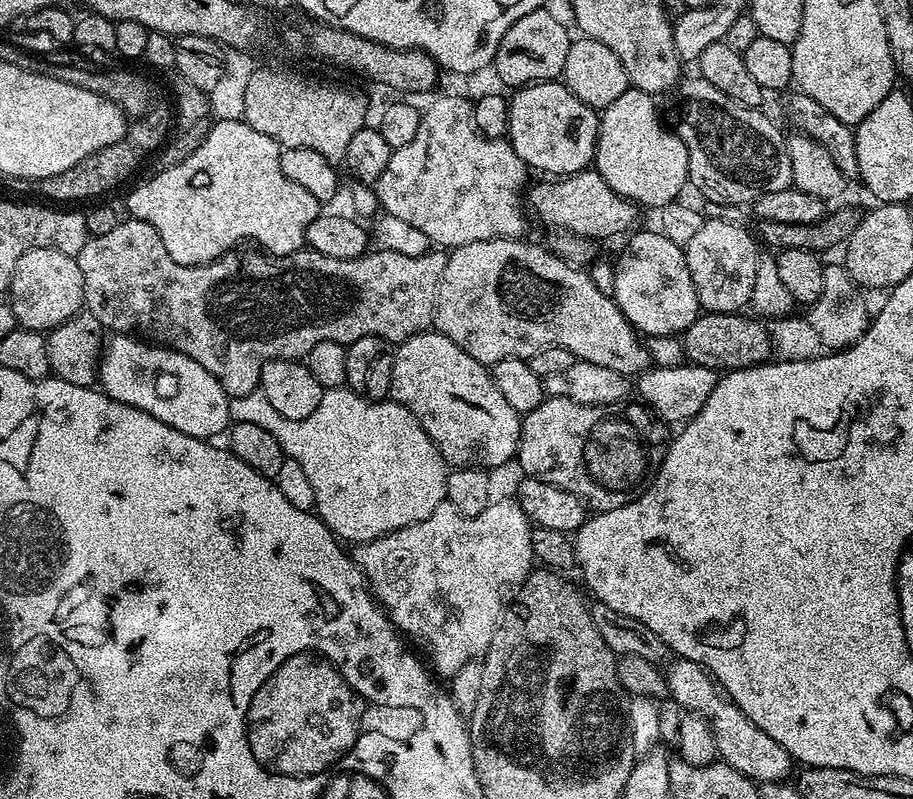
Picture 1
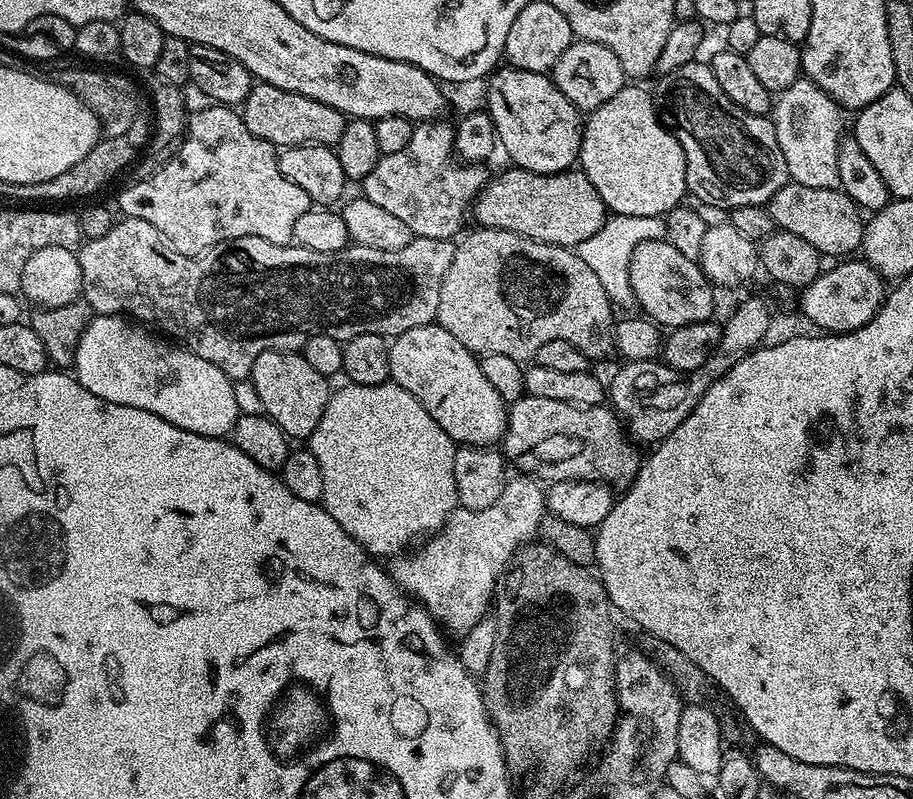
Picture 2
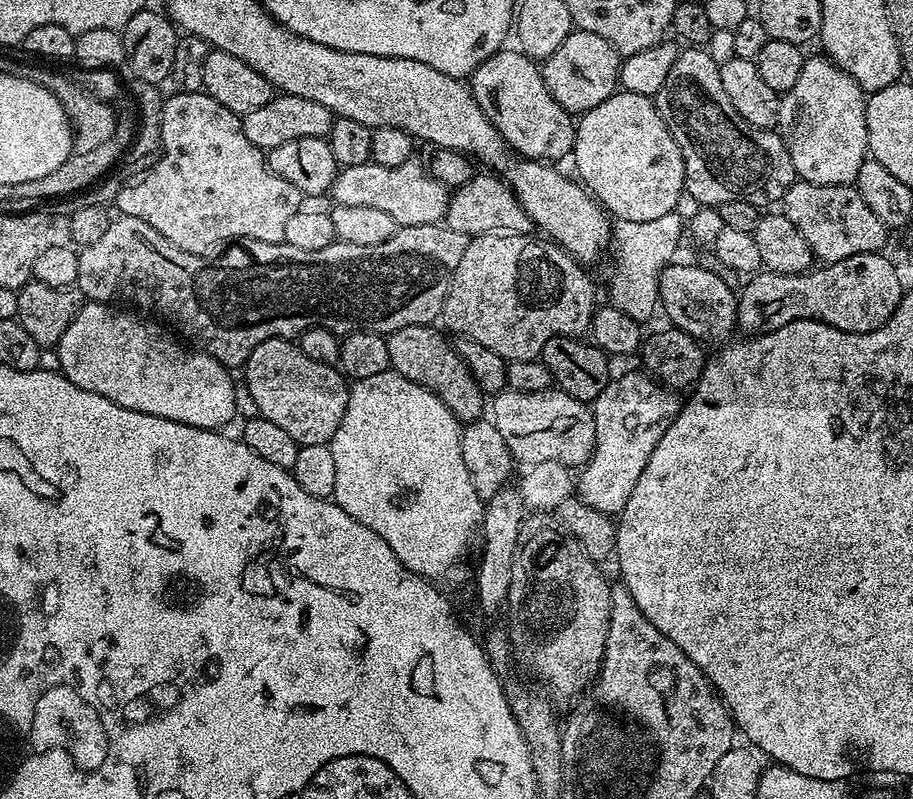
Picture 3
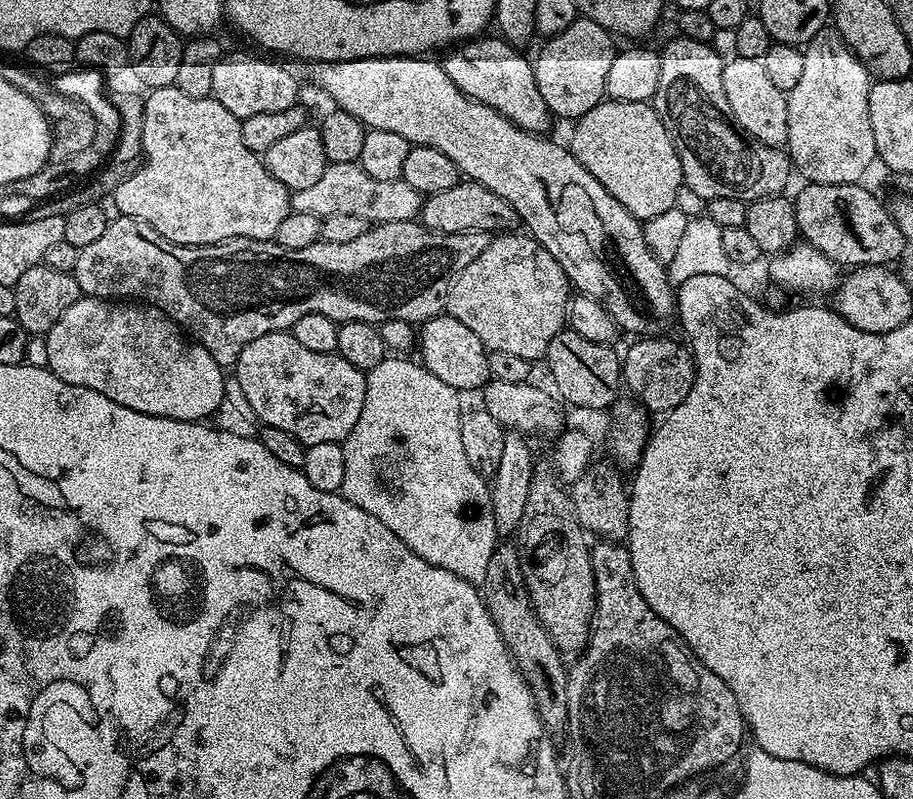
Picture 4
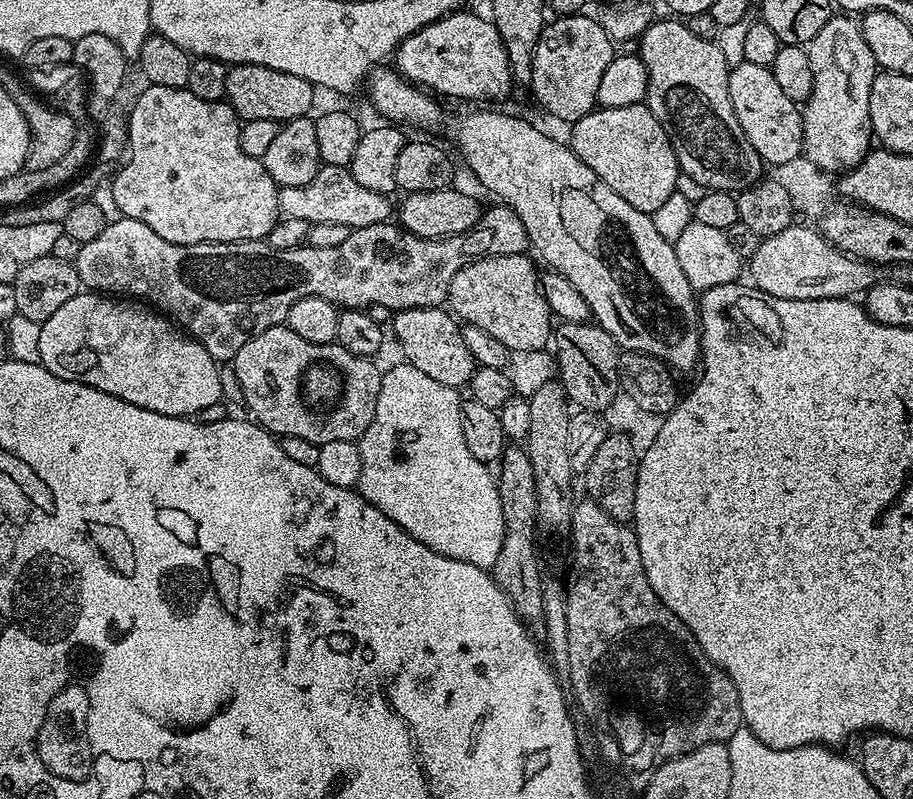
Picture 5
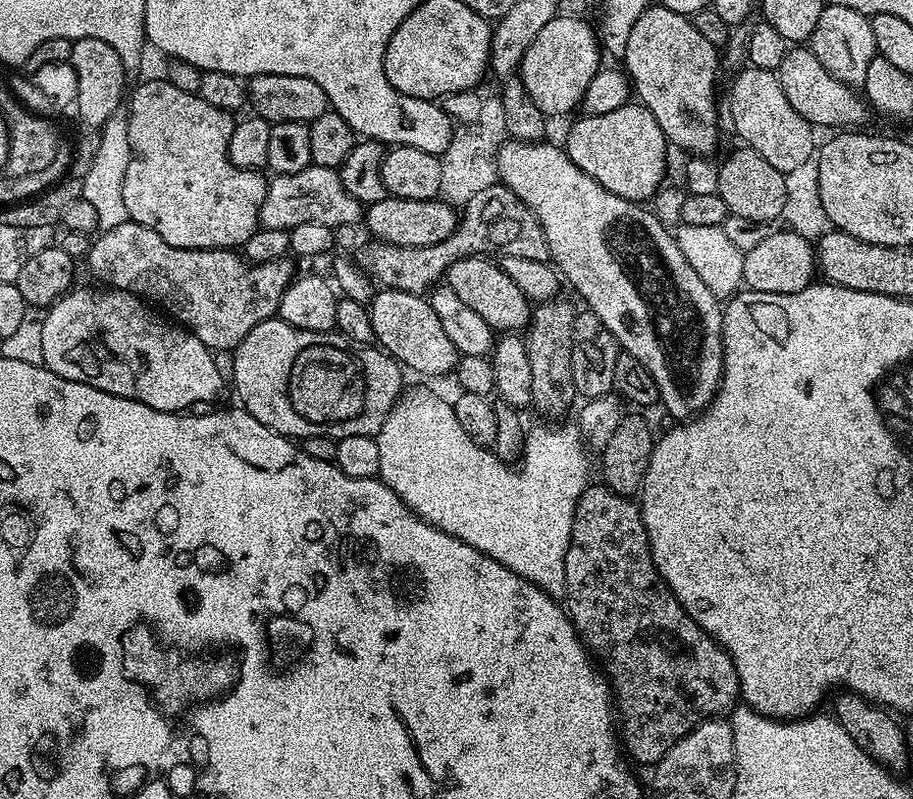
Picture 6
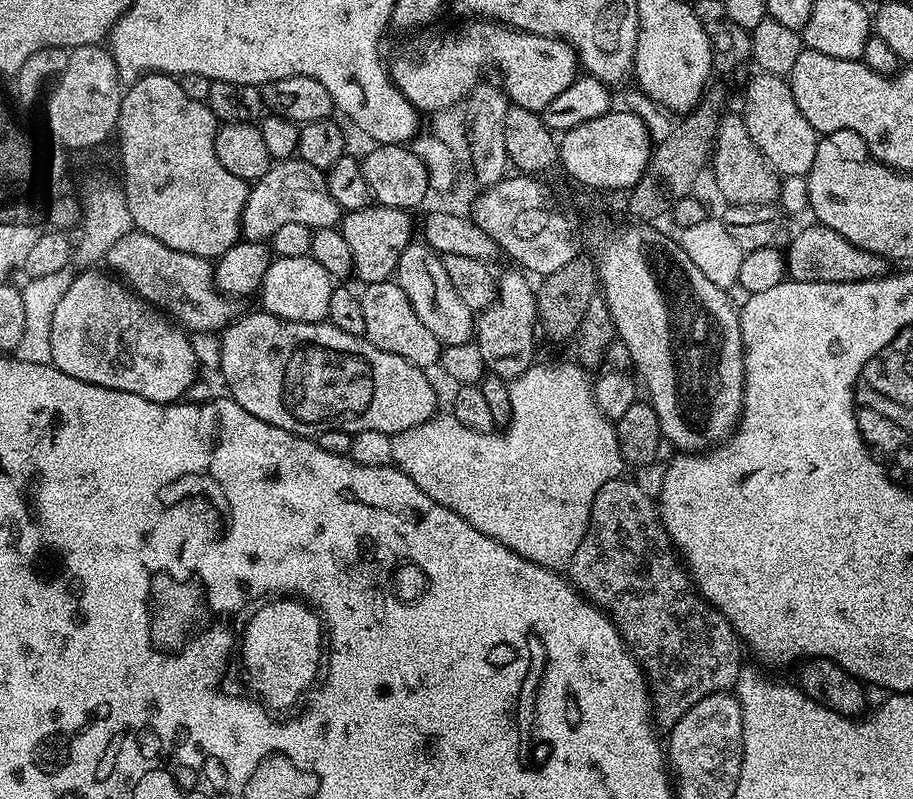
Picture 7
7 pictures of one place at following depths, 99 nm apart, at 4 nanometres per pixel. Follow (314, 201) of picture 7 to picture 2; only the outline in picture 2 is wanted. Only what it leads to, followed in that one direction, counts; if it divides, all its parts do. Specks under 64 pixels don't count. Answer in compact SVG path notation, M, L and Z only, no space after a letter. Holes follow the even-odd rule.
M437 118L417 123L410 142L394 154L381 156L378 166L362 181L362 195L406 222L413 237L443 240L459 237L464 219L469 219L472 202L486 183L483 167L465 164L453 152L454 128L451 123L444 122Z

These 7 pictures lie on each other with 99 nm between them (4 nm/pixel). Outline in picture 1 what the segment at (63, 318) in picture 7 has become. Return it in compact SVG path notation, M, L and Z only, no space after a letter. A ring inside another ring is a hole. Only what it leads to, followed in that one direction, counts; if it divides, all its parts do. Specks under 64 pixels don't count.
M116 334L105 343L100 357L98 369L99 387L110 398L135 408L141 408L146 414L158 418L158 422L166 422L166 426L174 426L174 430L182 430L182 434L190 434L199 440L208 440L225 431L229 427L228 415L229 396L206 366L198 366L194 358L176 352L172 348L157 346L143 338L132 334Z

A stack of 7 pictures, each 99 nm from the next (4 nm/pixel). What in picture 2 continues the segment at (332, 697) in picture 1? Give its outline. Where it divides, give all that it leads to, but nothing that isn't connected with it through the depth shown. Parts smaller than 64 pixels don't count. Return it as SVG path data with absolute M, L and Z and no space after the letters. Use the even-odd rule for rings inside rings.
M304 676L284 680L280 692L268 700L264 716L260 716L260 740L264 740L264 748L268 748L268 756L272 756L276 764L304 764L304 760L308 760L312 752L320 752L332 736L336 736L336 712L332 712L332 700L328 700L328 692L324 692L320 684L304 680Z

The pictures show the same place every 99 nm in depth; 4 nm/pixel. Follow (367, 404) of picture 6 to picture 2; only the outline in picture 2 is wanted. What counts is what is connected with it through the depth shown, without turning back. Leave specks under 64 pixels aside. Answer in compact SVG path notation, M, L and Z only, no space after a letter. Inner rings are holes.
M270 350L254 358L250 379L254 390L258 390L258 398L262 398L263 415L271 418L289 438L311 437L318 422L322 422L322 414L328 405L329 377L318 374L299 351Z

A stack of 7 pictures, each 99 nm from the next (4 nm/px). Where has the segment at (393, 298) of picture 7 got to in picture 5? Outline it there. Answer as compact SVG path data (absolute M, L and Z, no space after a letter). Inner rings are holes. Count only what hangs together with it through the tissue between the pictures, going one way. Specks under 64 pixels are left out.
M447 307L438 308L404 308L395 313L390 323L390 336L396 339L403 359L414 370L422 370L422 374L434 378L434 382L442 382L442 386L460 390L462 386L471 385L472 376L478 367L476 360L466 346L466 338L461 325Z

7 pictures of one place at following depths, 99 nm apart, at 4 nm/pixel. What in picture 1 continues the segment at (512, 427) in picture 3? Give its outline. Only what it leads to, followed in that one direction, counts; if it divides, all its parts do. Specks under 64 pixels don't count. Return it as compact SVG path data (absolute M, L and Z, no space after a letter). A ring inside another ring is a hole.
M548 396L521 419L518 461L525 477L574 494L593 513L626 506L644 491L668 452L669 425L643 403L579 404Z

